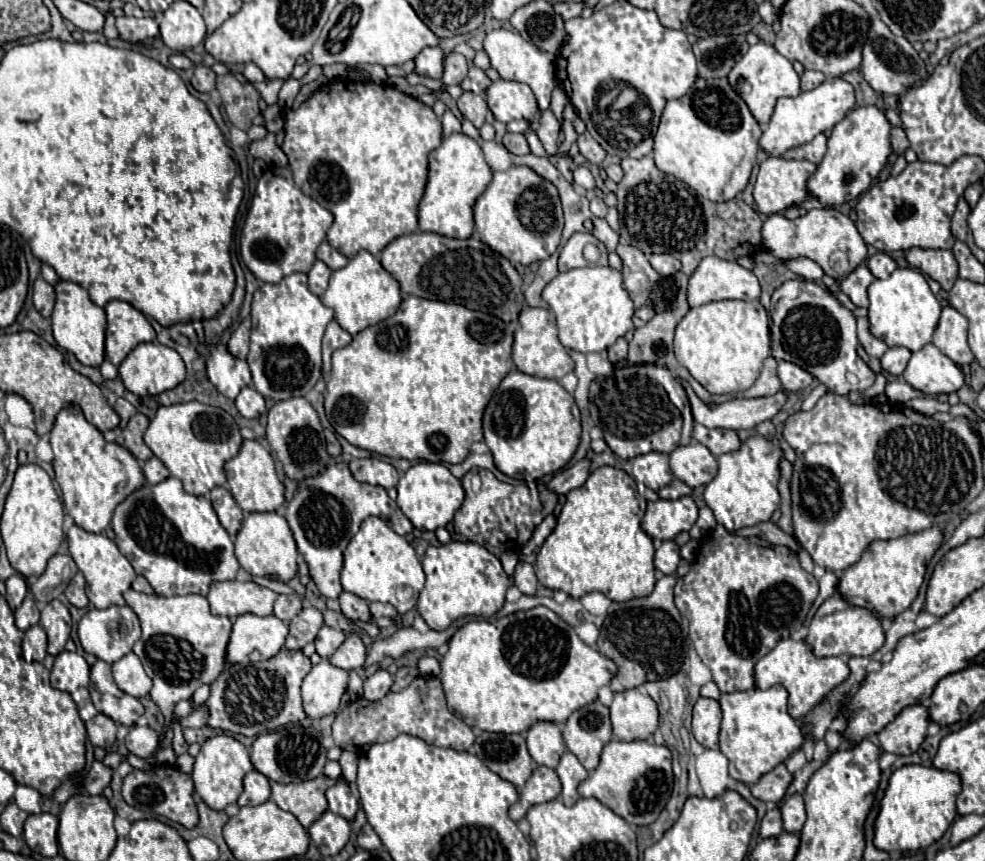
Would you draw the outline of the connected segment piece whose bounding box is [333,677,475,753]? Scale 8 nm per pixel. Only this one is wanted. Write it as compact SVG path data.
M417 677L401 693L387 693L383 699L377 701L367 701L365 697L359 697L351 701L347 709L339 711L333 721L335 745L355 753L363 753L373 743L391 741L401 733L415 735L435 747L451 747L457 751L471 749L475 741L473 729L447 709L441 681L437 677Z

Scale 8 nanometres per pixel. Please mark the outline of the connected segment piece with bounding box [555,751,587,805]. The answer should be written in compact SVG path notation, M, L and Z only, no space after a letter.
M565 751L555 771L563 783L563 791L561 791L563 803L573 805L579 799L577 785L587 777L587 769L579 763L579 759L571 751Z

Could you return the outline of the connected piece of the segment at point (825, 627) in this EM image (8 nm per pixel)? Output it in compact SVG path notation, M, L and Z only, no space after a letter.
M833 595L813 615L805 641L811 647L815 657L833 657L833 655L837 655L837 657L839 655L871 657L877 649L881 649L885 635L883 635L879 617L875 617L867 609L845 603L839 595Z

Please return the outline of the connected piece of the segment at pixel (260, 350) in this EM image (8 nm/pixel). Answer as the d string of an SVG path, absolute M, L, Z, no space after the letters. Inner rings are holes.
M293 273L279 285L265 283L253 295L251 307L251 349L249 369L255 389L275 403L305 397L321 379L321 339L327 323L333 319L333 309L321 303L307 287L305 273Z

